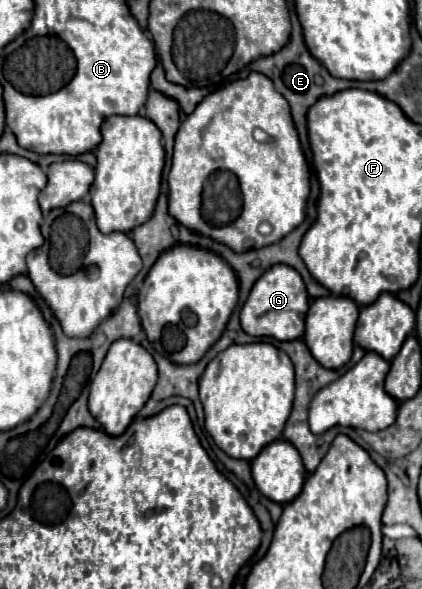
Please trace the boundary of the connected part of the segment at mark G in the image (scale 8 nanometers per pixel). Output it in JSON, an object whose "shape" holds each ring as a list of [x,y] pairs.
{"shape":[[[273,265],[253,285],[243,309],[241,327],[253,337],[273,337],[277,341],[301,339],[305,331],[305,315],[309,309],[309,295],[301,275],[289,265]]]}

